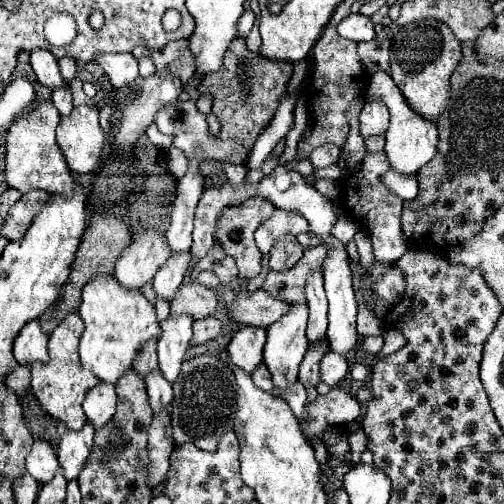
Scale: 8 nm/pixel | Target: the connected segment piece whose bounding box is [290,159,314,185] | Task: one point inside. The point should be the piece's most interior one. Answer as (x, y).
(304, 167)

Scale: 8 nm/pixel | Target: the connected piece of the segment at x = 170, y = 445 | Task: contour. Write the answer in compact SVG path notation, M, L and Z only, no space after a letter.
M160 411L152 417L150 429L148 429L148 487L156 487L166 479L168 473L168 459L174 451L174 439L172 439L172 423L168 411Z

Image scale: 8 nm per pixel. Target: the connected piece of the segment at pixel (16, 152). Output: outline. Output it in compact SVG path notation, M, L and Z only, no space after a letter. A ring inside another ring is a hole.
M42 101L28 113L20 115L8 135L6 135L6 167L4 167L4 177L6 183L20 193L28 193L34 189L44 189L48 193L62 193L70 195L74 185L72 185L72 173L68 171L66 159L56 143L56 127L60 121L60 113L54 107L54 103Z

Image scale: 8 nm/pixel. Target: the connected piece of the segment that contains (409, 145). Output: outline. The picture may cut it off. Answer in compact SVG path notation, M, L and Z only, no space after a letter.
M378 71L370 77L370 83L366 87L366 97L380 97L390 111L390 127L386 131L384 151L392 169L400 173L418 173L418 169L436 155L436 145L438 145L436 123L428 123L428 119L420 119L420 115L416 115L416 111L412 111L412 107L404 103L404 95L400 95L396 83L384 71Z

